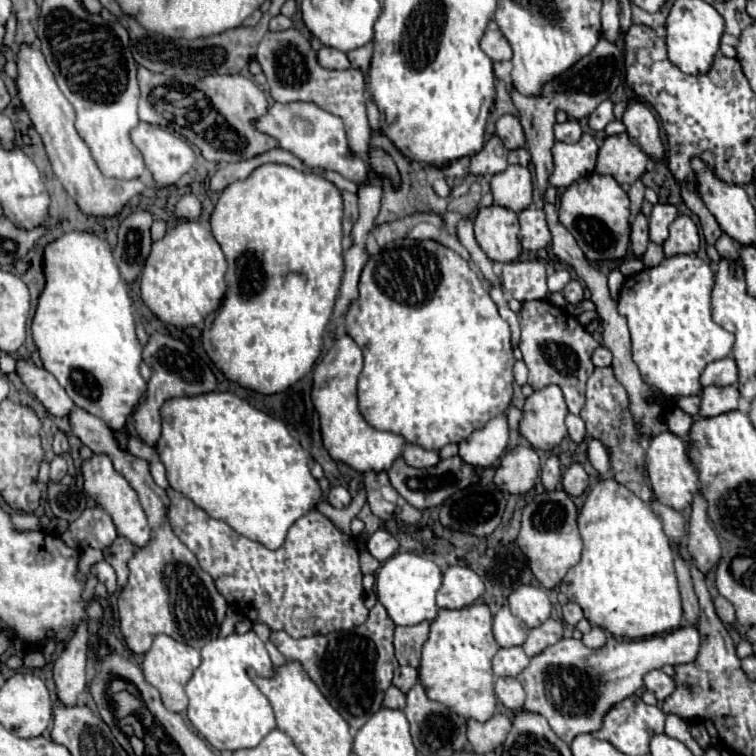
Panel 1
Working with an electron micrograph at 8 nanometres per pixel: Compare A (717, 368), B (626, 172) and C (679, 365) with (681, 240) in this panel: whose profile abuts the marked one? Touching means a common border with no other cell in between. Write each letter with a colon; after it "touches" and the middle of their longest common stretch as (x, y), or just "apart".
A: apart
B: apart
C: touches (681, 254)

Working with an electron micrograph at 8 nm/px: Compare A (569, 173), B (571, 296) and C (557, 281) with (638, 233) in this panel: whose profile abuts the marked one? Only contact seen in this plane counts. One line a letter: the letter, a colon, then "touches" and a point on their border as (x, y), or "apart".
A: apart
B: apart
C: apart

